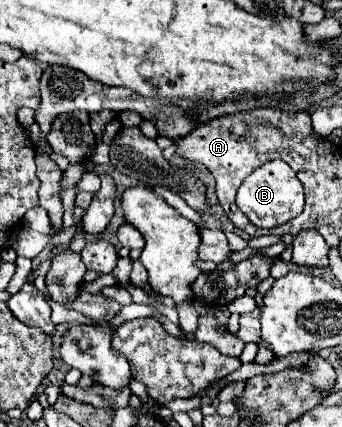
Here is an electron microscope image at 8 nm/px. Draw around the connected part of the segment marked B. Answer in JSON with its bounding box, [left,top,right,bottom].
[236,159,304,227]

